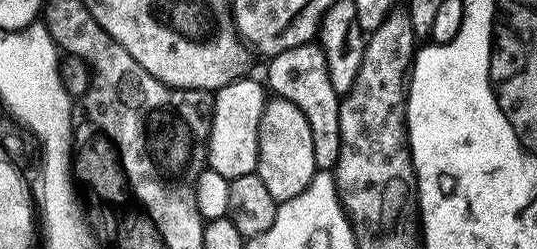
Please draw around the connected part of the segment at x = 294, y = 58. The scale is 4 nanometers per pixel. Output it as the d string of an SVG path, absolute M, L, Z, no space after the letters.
M311 43L292 47L280 55L269 58L266 69L266 81L269 92L274 97L288 99L300 109L308 127L312 129L312 151L316 155L316 166L326 171L337 165L342 140L340 139L340 94L332 87L332 79L328 79L328 63L326 52L321 44Z

